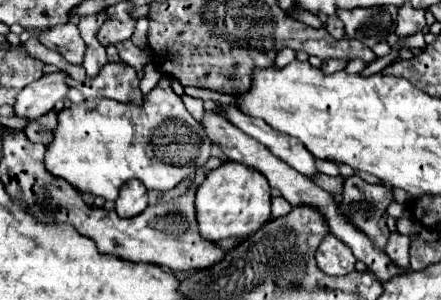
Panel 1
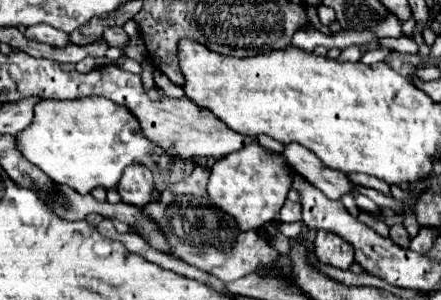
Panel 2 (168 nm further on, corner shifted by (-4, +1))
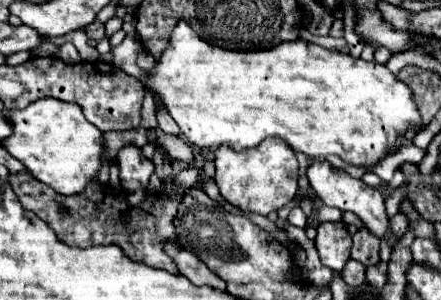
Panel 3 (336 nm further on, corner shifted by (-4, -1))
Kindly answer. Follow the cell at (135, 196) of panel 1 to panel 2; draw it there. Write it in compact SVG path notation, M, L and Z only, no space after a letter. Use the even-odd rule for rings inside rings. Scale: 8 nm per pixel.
M131 165L125 169L117 185L117 191L123 203L143 209L151 201L151 195L153 195L153 173L145 167Z

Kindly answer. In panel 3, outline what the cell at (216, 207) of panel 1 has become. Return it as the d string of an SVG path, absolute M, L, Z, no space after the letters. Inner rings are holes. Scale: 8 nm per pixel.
M265 139L265 143L243 151L233 151L231 147L217 147L215 167L215 183L223 199L243 211L267 215L287 205L297 193L299 163L295 151L289 151L289 147L281 143L281 139Z

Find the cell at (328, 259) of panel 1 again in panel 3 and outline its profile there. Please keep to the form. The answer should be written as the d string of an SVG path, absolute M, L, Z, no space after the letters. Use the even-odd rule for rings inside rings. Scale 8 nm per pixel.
M319 223L315 247L319 251L321 263L335 273L339 273L349 261L351 235L345 223Z

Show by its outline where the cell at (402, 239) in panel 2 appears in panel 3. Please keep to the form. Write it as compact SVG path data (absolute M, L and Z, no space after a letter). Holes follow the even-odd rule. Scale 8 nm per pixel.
M397 213L397 215L393 215L391 217L391 229L393 229L393 233L397 235L397 237L401 237L405 231L407 231L407 217L403 215L403 213Z

